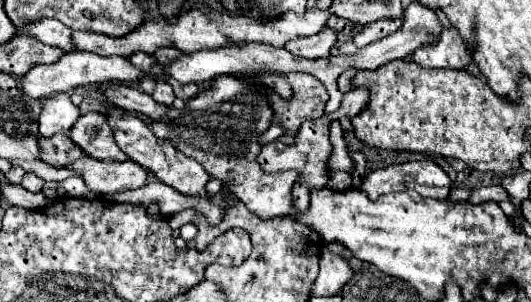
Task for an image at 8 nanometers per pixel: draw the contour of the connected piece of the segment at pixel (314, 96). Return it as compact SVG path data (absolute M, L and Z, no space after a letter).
M284 74L284 78L292 84L294 96L290 100L282 100L274 92L268 92L268 100L280 126L288 132L296 132L302 122L316 120L324 114L328 94L324 84L310 74Z

